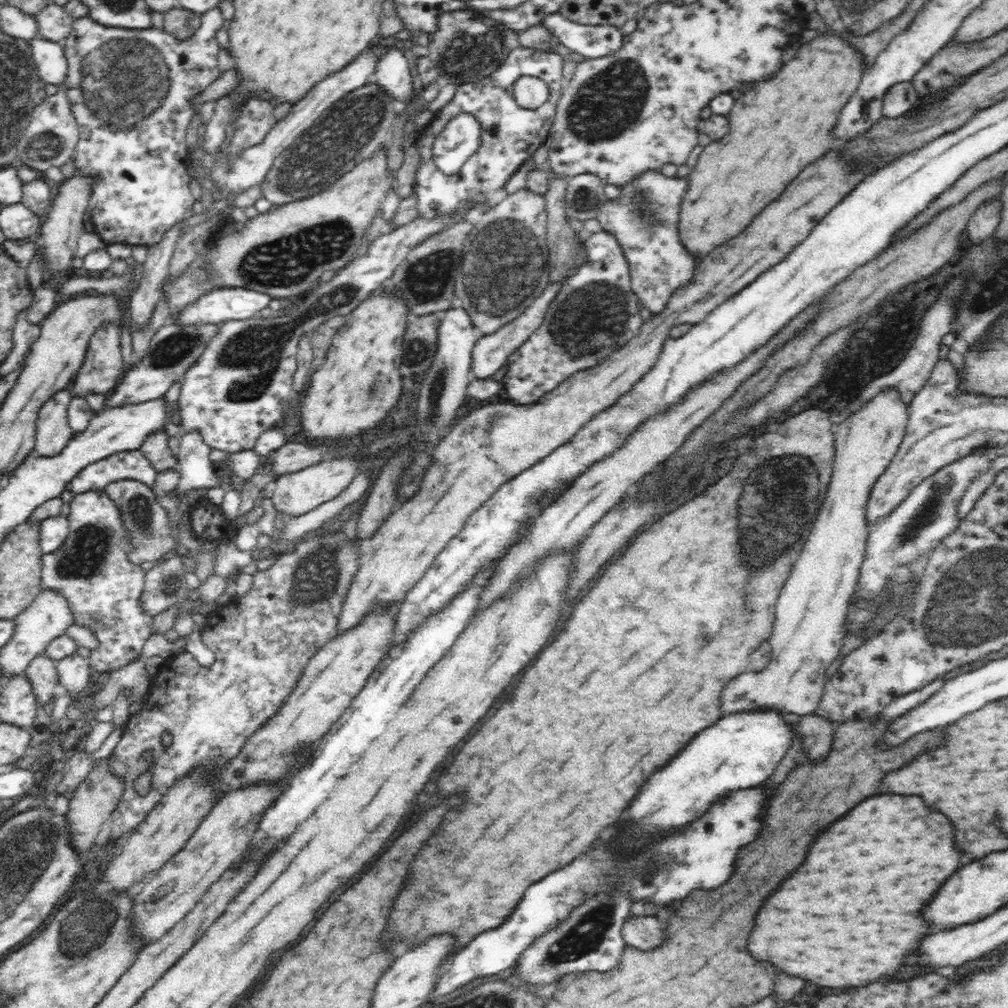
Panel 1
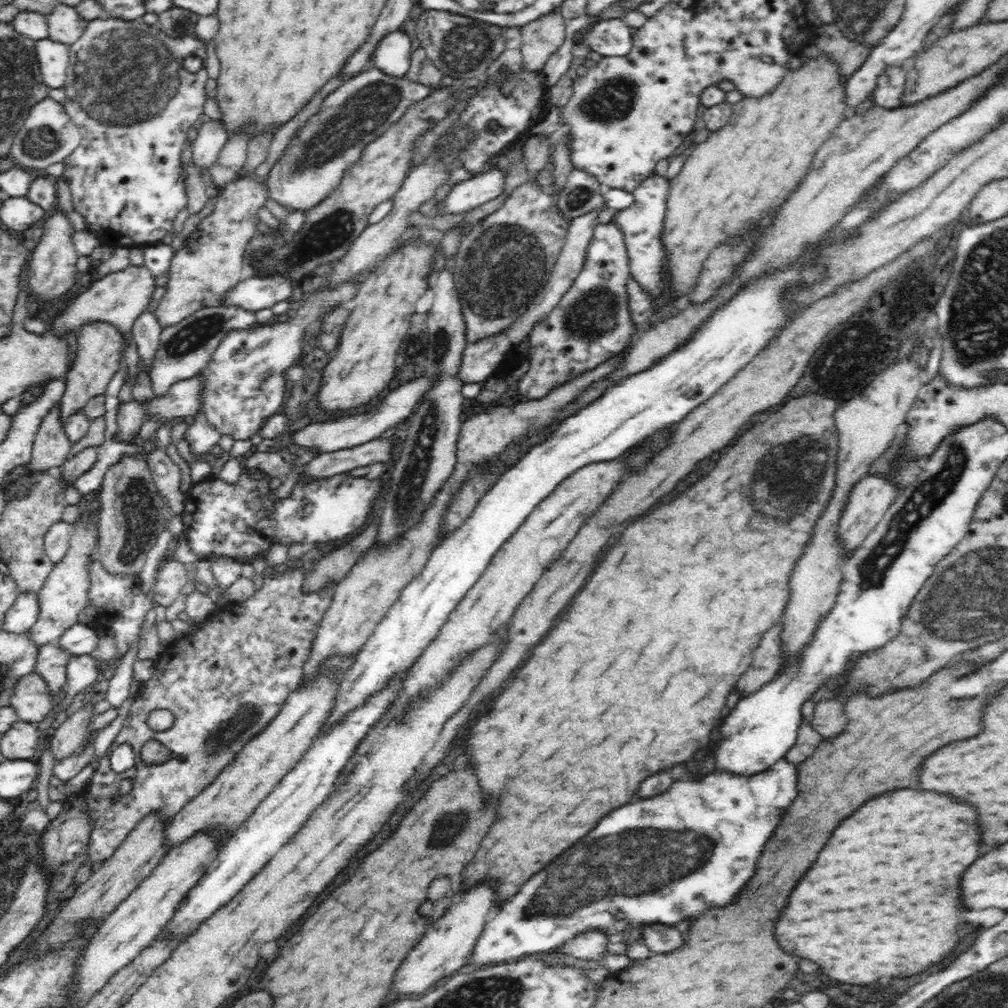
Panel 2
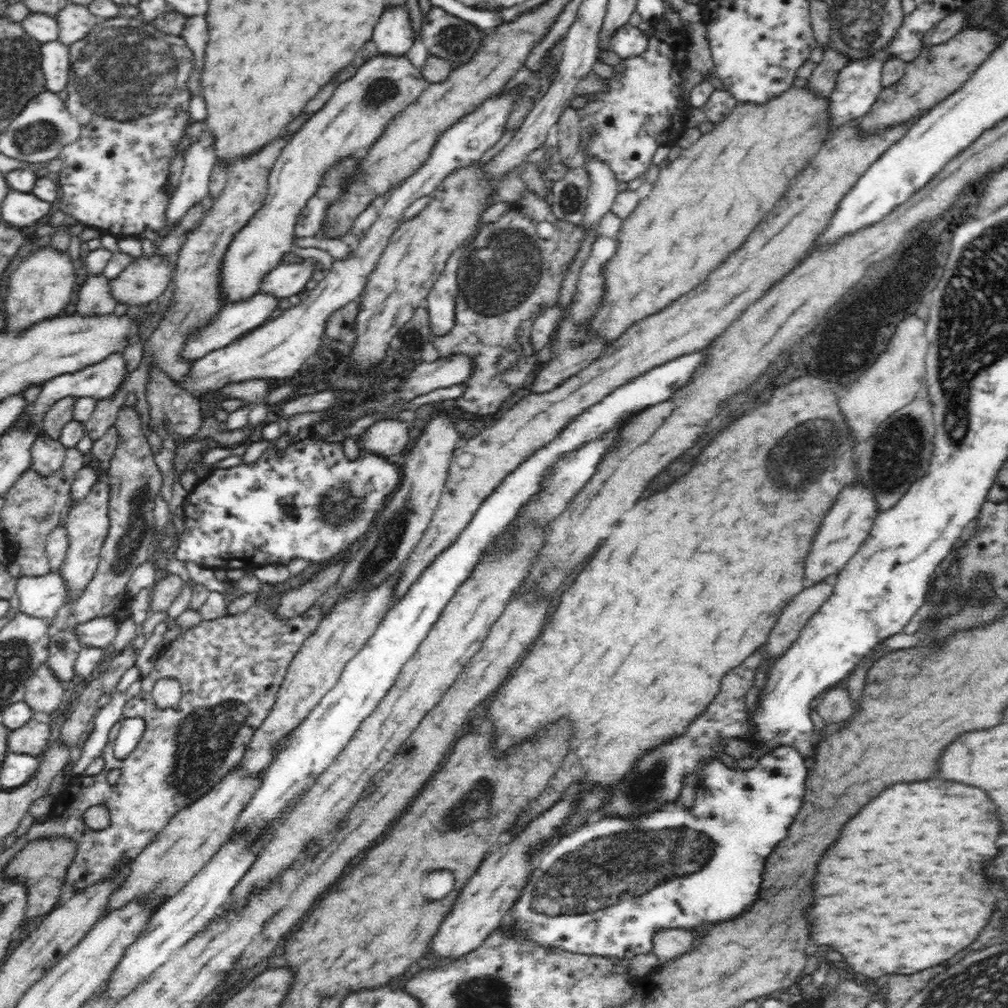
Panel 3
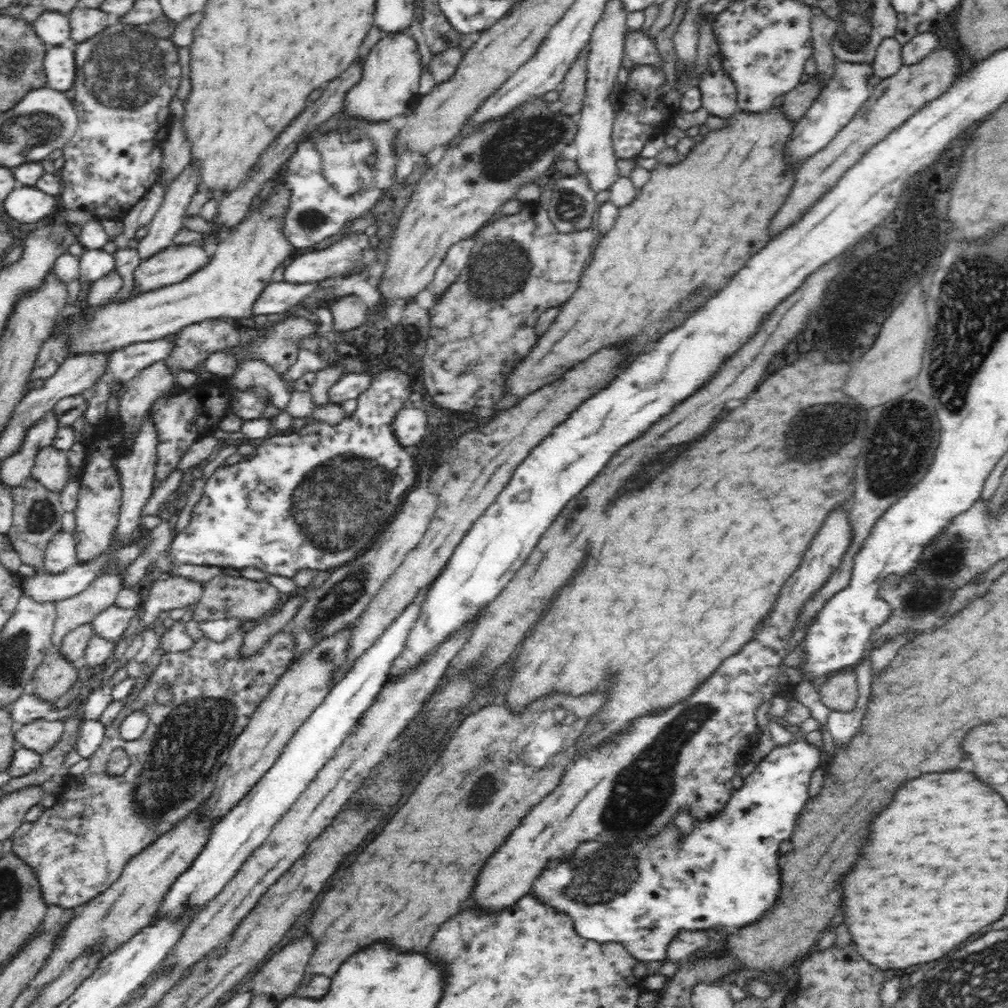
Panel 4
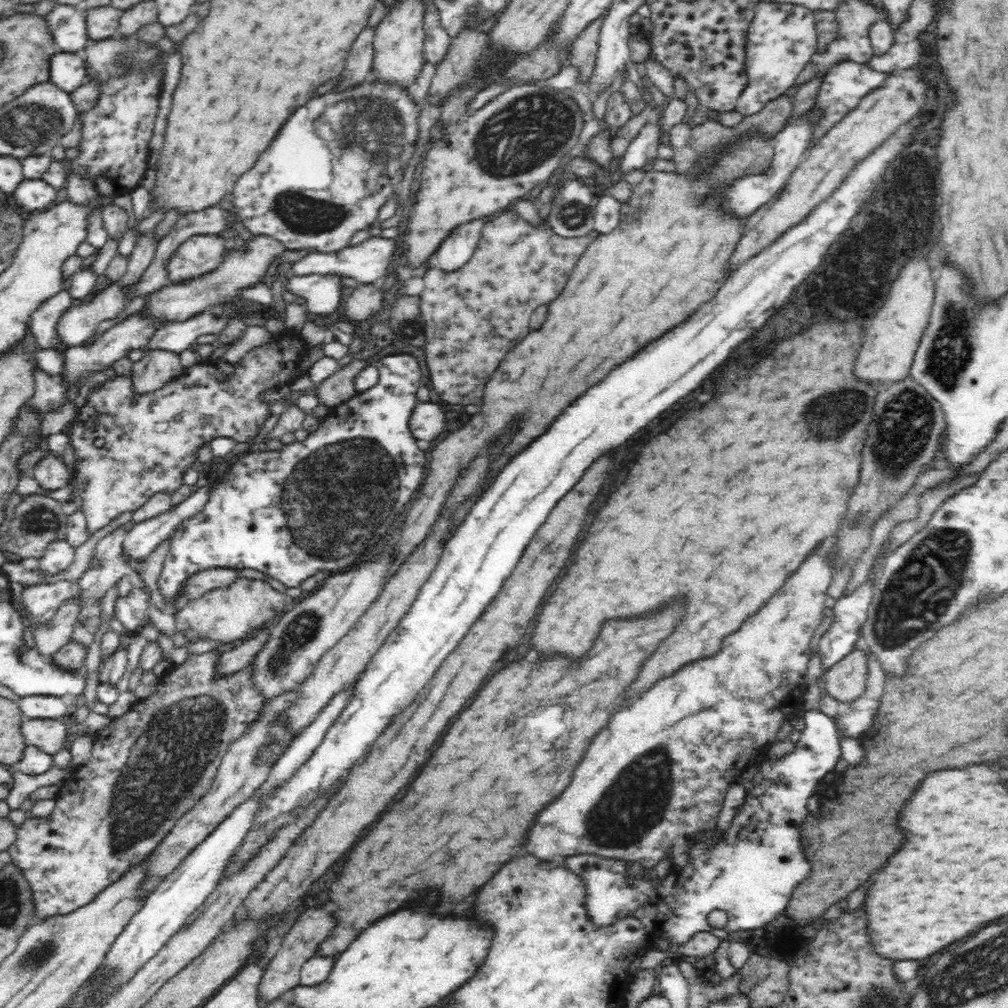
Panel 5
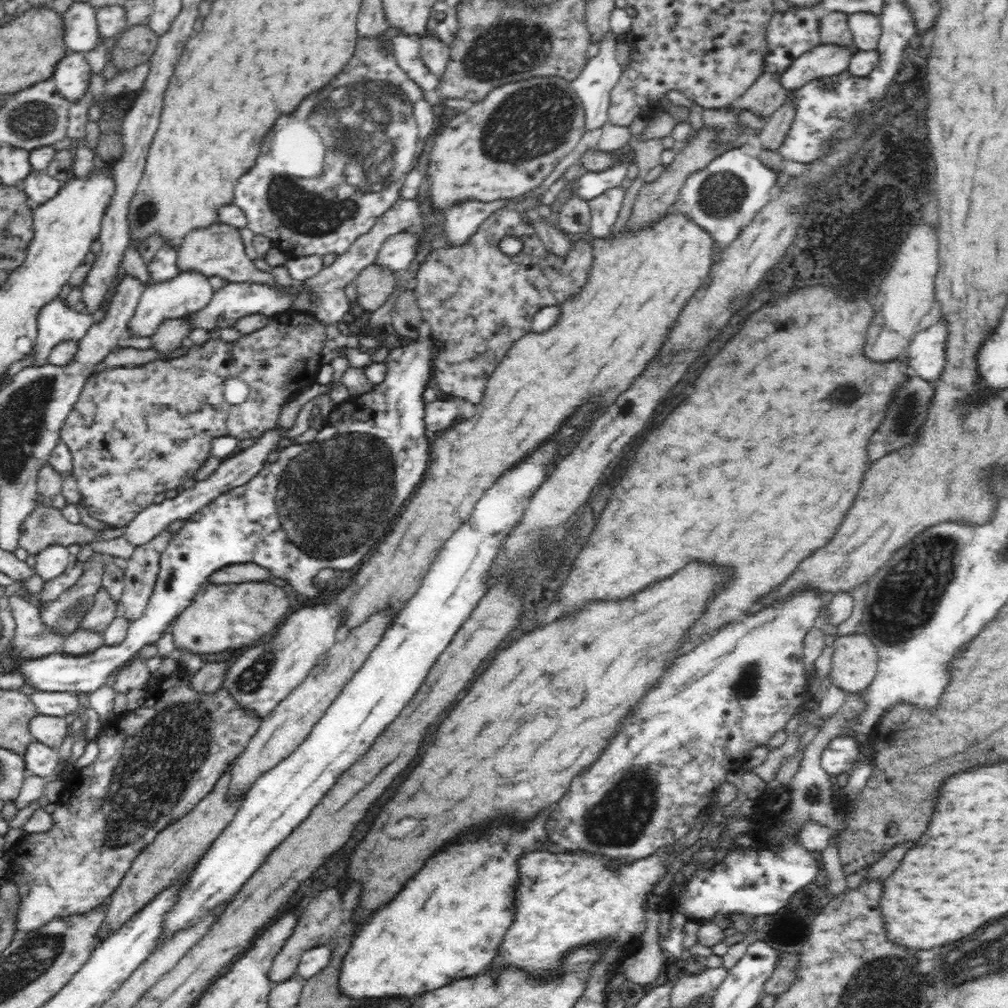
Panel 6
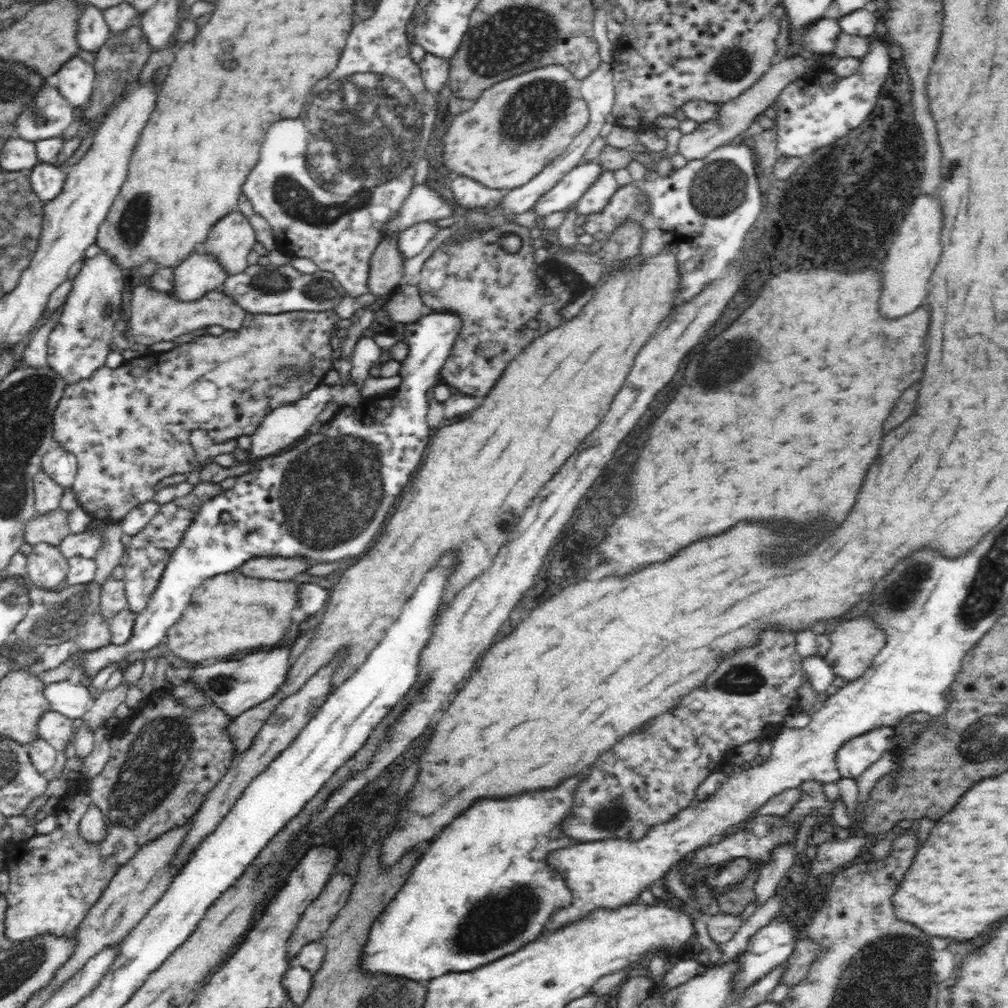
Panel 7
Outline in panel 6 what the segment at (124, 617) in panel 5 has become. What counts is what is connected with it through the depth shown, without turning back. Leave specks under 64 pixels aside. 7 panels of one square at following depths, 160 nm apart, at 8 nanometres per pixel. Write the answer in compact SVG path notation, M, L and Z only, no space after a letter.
M168 530L160 532L148 544L136 548L132 558L128 559L128 568L124 575L124 588L121 596L122 615L130 622L138 620L148 606L154 590L159 564L164 550L171 542Z

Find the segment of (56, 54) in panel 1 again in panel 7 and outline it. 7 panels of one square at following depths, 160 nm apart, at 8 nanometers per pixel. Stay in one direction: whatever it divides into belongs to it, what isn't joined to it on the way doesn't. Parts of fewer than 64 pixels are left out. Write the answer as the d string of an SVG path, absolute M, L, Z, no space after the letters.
M78 55L69 59L56 72L58 76L57 89L68 103L81 109L96 92L96 72L91 64Z

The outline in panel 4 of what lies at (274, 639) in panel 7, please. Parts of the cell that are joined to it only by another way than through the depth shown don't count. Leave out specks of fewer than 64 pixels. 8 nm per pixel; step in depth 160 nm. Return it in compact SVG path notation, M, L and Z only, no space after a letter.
M220 574L202 584L201 599L193 605L193 618L198 622L200 620L220 620L228 616L236 616L240 620L254 620L274 610L278 602L280 602L280 591L265 580L254 581L241 576L232 577Z

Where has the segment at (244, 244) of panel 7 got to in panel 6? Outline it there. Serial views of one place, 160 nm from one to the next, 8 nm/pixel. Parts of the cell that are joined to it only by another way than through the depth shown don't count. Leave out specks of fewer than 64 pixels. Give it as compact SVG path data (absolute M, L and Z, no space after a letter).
M212 223L208 228L198 228L184 236L176 248L176 265L179 272L194 271L211 278L216 283L257 283L279 289L271 272L254 267L252 259L244 253L240 229L224 223Z

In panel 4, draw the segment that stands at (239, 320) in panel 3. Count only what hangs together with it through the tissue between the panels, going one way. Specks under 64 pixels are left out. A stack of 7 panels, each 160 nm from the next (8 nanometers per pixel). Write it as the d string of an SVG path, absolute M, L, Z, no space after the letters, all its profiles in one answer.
M271 281L256 299L252 306L252 316L267 315L271 320L285 315L289 308L300 303L302 299L308 296L319 284L313 282L310 284L292 284L288 282Z

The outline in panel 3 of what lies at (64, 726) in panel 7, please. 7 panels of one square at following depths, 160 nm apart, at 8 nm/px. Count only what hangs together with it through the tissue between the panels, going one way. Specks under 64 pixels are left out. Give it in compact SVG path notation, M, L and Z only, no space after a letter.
M30 719L24 726L10 730L8 734L9 752L40 757L50 740L48 723Z

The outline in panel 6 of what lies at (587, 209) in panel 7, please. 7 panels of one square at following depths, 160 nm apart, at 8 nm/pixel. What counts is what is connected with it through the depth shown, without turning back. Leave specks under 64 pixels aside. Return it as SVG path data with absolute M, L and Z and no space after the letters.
M622 187L611 188L600 196L588 201L591 209L591 234L595 238L605 238L612 232L624 201Z

